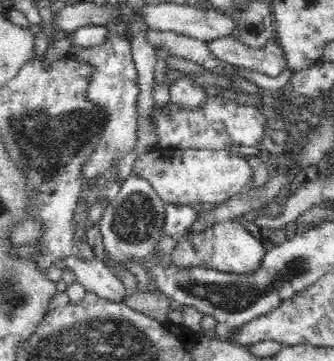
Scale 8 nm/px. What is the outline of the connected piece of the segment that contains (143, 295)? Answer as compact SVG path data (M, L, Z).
M157 290L153 292L136 291L135 293L129 292L123 304L165 324L171 301L172 299Z

